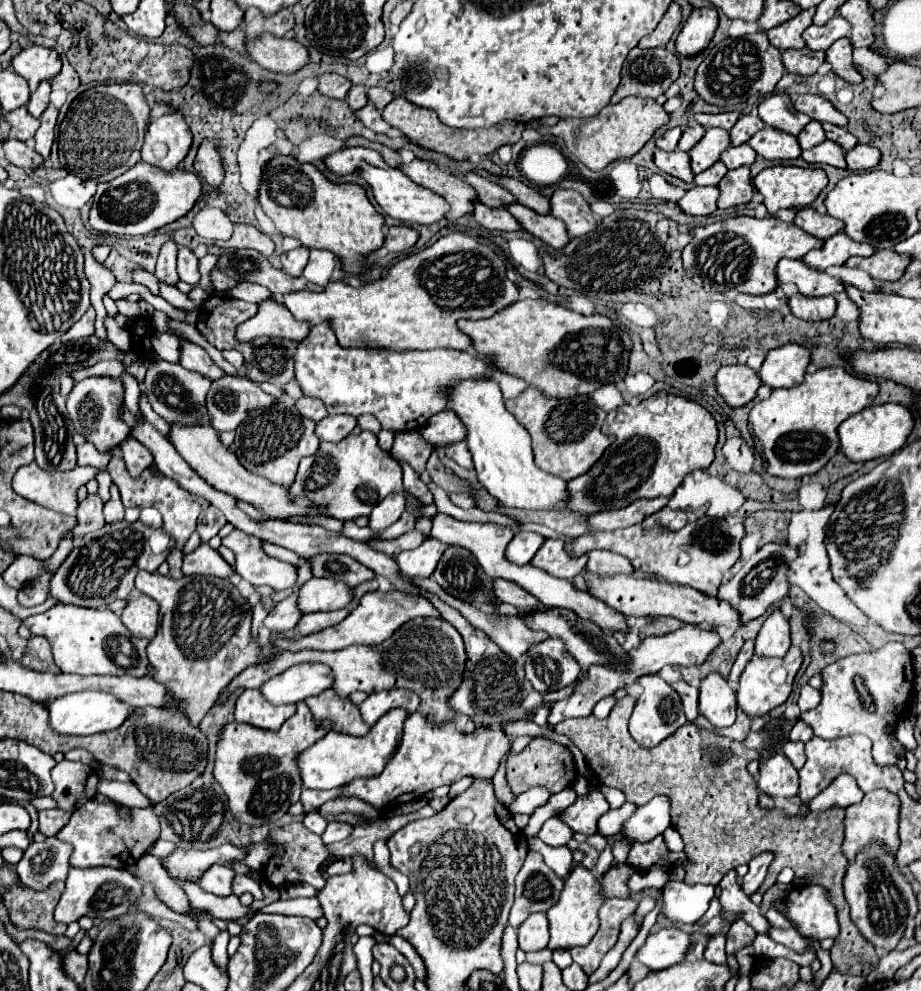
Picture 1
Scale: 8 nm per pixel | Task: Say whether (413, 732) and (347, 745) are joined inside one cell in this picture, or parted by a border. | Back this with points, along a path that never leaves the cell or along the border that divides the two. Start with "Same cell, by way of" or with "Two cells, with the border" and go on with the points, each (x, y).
Two cells, with the border (386, 766), (388, 765), (390, 758), (392, 758), (392, 756), (397, 752), (397, 747), (399, 747), (402, 739), (403, 725), (411, 715)

